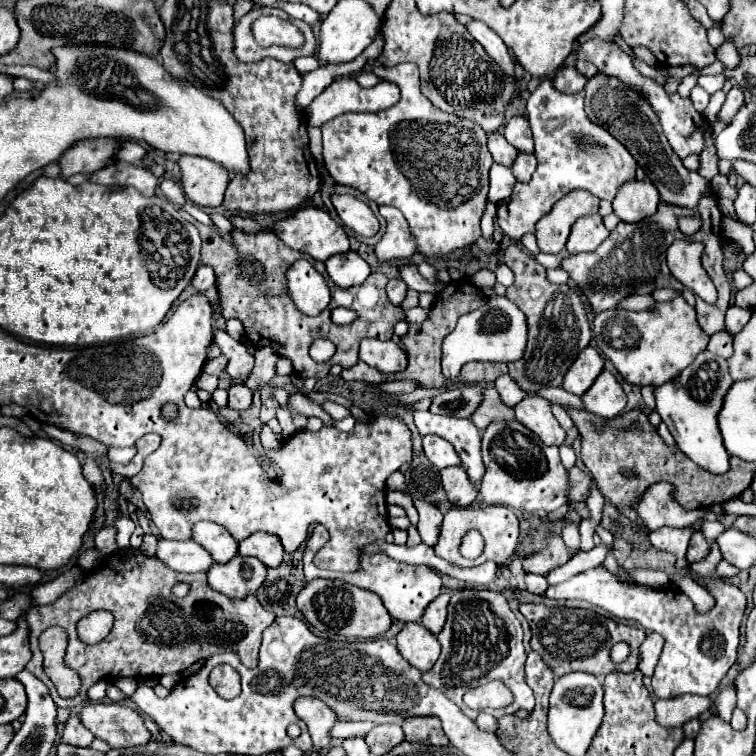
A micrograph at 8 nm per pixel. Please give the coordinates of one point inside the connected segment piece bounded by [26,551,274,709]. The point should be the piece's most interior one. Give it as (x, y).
(154, 634)

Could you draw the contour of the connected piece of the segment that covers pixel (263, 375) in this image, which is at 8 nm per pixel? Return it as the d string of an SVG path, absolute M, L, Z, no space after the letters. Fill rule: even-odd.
M260 347L256 349L256 365L254 371L250 375L250 379L246 381L246 385L252 391L258 391L264 383L270 383L270 379L274 377L274 367L278 361L278 355L272 351L272 347Z

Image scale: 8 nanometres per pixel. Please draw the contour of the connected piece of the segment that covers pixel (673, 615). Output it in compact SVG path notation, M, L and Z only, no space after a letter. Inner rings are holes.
M724 559L718 563L714 577L696 575L690 568L689 572L691 578L699 585L714 589L716 607L704 615L700 615L694 609L688 595L680 591L674 589L652 591L648 587L630 587L616 581L616 577L606 569L582 571L560 585L548 587L544 595L550 599L586 599L606 609L618 619L634 619L644 629L660 633L666 639L666 643L662 649L662 657L656 665L656 671L652 675L652 689L658 699L670 699L682 693L710 695L718 689L728 669L736 663L736 651L740 645L740 623L746 609L746 597L738 587L722 583L718 579L730 578L738 573L738 569L728 565Z

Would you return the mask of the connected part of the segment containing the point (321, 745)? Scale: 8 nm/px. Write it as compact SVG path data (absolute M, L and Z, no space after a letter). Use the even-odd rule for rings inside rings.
M300 697L294 703L296 715L306 723L310 737L314 741L314 749L328 749L330 747L330 731L340 719L336 719L336 713L320 699Z

